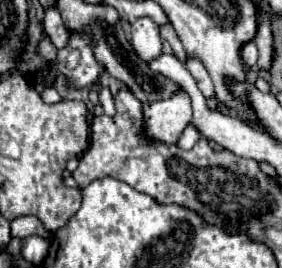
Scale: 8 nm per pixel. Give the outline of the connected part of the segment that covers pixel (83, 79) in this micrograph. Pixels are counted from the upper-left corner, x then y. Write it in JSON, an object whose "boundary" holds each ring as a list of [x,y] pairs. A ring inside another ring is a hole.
{"boundary":[[[78,33],[70,35],[68,47],[58,51],[58,71],[68,77],[72,87],[90,87],[98,79],[98,75],[102,73],[102,65],[94,59],[92,45],[86,35],[78,35]],[[74,49],[80,51],[80,59],[78,59],[78,65],[74,69],[70,69],[70,67],[66,67],[66,57]]]}

